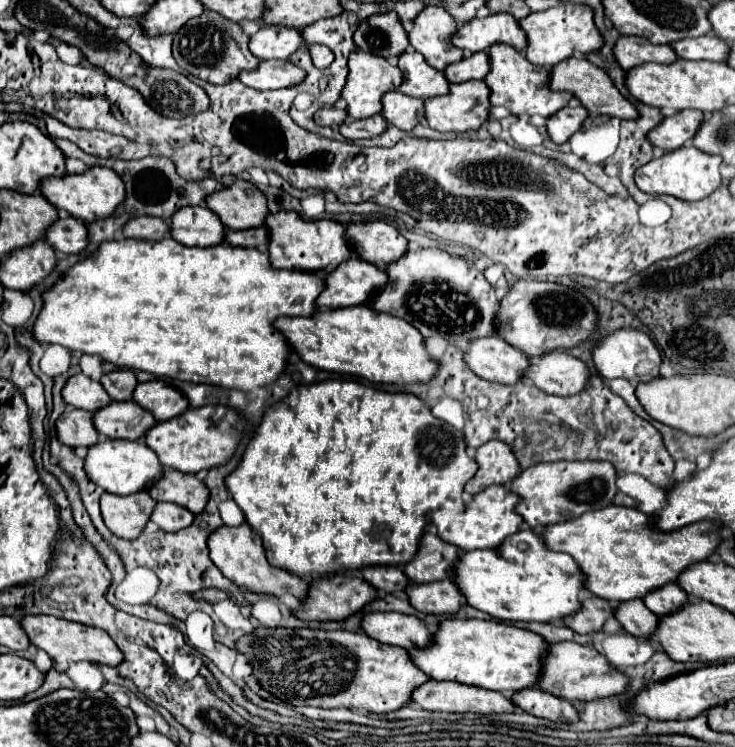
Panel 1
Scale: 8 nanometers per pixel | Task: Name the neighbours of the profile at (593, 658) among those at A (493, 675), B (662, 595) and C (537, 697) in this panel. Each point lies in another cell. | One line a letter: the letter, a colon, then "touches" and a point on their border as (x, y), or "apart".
A: touches (541, 664)
B: apart
C: touches (549, 692)

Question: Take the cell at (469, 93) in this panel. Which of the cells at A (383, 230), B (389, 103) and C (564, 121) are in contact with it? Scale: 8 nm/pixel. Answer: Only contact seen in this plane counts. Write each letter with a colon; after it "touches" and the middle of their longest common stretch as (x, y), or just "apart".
A: apart
B: touches (422, 109)
C: apart

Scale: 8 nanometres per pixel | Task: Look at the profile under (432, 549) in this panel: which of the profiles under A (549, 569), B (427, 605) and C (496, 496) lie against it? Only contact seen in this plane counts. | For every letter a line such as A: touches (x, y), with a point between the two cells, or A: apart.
A: touches (453, 565)
B: touches (429, 582)
C: touches (443, 539)

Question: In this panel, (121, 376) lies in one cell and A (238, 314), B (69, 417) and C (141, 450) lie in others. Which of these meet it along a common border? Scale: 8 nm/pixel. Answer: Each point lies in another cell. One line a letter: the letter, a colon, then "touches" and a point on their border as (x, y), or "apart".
A: touches (126, 368)
B: apart
C: apart

